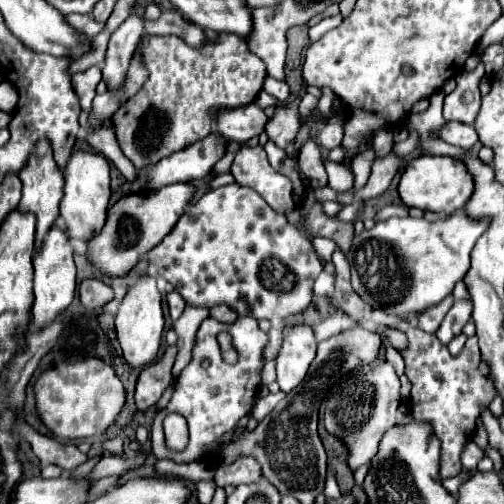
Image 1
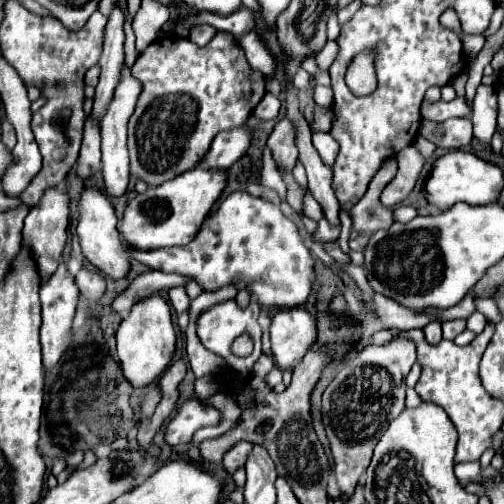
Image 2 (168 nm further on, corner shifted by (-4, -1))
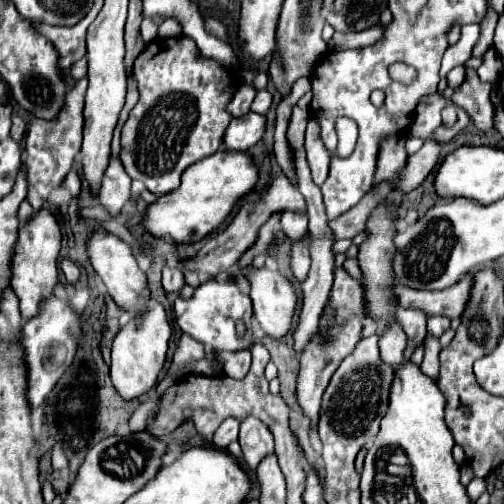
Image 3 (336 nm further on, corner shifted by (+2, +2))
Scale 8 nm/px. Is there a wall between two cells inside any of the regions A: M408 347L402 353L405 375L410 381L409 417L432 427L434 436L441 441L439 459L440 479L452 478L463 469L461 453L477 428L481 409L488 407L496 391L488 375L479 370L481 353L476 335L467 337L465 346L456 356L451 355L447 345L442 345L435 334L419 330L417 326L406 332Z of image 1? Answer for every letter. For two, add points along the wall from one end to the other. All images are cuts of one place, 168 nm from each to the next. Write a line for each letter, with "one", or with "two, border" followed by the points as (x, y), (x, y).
A: one

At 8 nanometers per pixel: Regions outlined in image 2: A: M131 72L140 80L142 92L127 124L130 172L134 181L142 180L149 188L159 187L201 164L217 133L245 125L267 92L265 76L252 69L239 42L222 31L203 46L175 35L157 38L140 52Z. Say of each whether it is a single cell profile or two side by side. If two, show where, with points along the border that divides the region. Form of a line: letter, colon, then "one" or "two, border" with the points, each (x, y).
A: one

